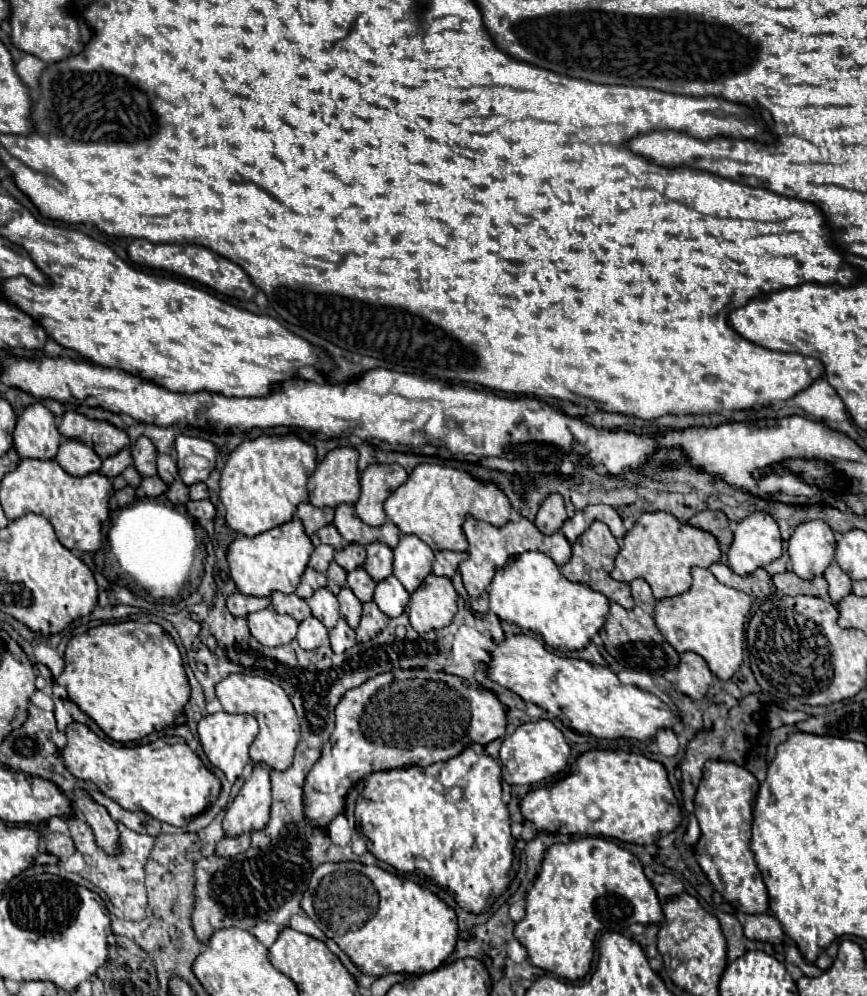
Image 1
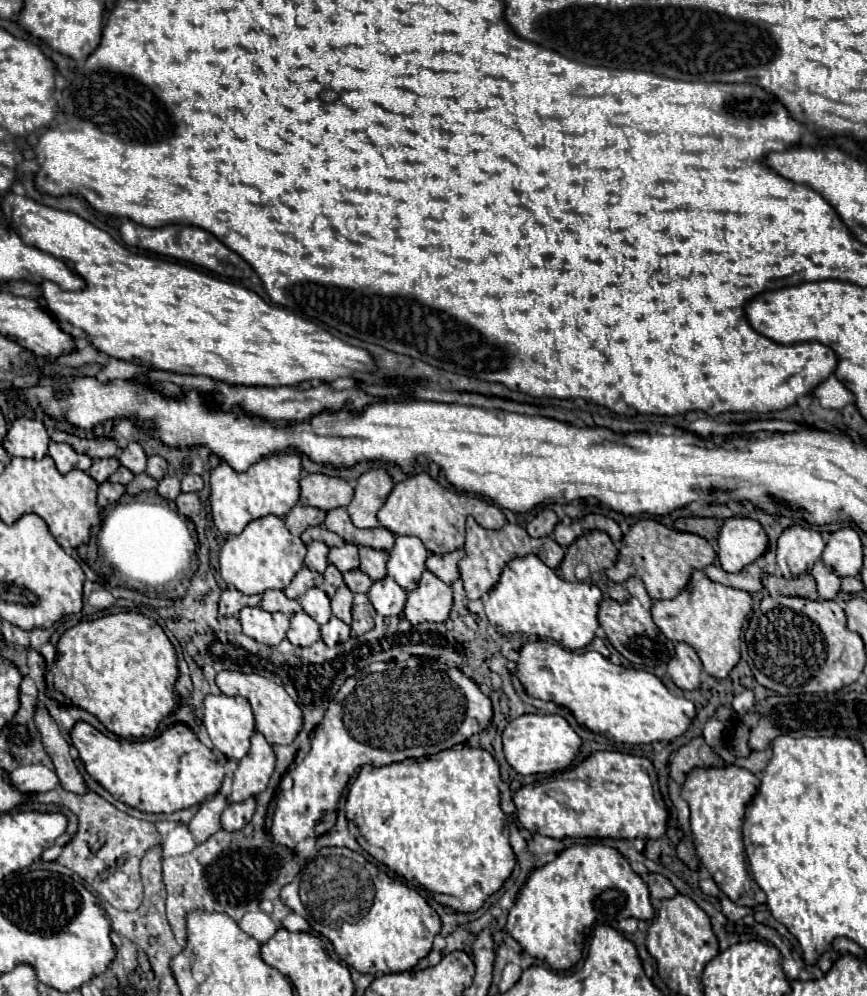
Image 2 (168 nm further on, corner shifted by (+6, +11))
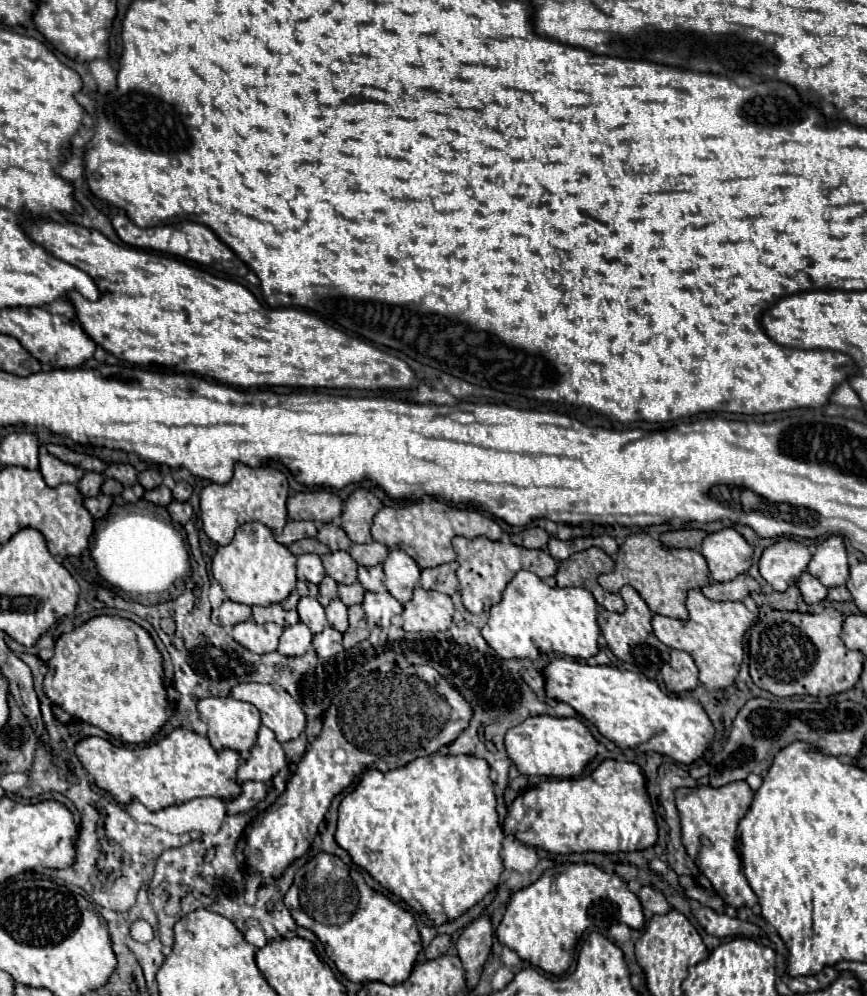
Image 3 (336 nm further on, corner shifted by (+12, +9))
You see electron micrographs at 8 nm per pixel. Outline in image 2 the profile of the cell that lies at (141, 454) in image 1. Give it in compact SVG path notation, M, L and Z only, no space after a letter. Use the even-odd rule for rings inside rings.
M130 442L122 450L118 460L120 460L120 466L128 468L132 474L142 474L146 470L146 454L144 454L142 446L136 444L136 442Z

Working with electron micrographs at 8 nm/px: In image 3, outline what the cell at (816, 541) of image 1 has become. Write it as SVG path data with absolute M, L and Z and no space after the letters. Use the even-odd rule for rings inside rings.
M780 538L764 550L760 558L760 574L774 590L784 592L788 586L798 582L810 558L812 552L806 544L792 538Z

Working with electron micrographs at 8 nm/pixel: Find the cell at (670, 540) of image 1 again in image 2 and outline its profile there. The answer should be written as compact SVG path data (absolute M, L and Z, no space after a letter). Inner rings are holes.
M646 518L636 522L622 538L618 560L612 568L608 568L606 576L618 584L626 582L630 576L638 576L646 584L646 590L652 600L672 600L688 586L688 580L694 570L702 570L714 560L716 552L702 536L676 532L656 520Z

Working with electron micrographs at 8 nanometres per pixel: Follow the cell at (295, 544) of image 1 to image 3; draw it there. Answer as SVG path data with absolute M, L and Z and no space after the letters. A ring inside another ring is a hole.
M262 522L242 524L230 544L220 546L212 558L212 576L226 596L248 606L268 606L282 602L296 586L296 556L274 540L272 530Z

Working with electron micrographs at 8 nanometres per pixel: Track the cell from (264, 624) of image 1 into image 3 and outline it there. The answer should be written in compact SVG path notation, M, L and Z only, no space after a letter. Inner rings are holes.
M246 620L246 622L238 622L232 628L234 640L256 654L274 652L278 648L280 634L282 634L282 626L278 626L274 622L256 624L254 620Z

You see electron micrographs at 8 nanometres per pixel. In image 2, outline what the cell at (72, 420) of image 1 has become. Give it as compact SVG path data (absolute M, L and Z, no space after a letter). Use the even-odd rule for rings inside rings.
M60 430L50 432L50 440L70 444L72 448L76 448L76 452L84 452L92 460L118 454L118 444L114 440L82 440L78 436L72 436L72 434L66 434L66 432L60 432Z

